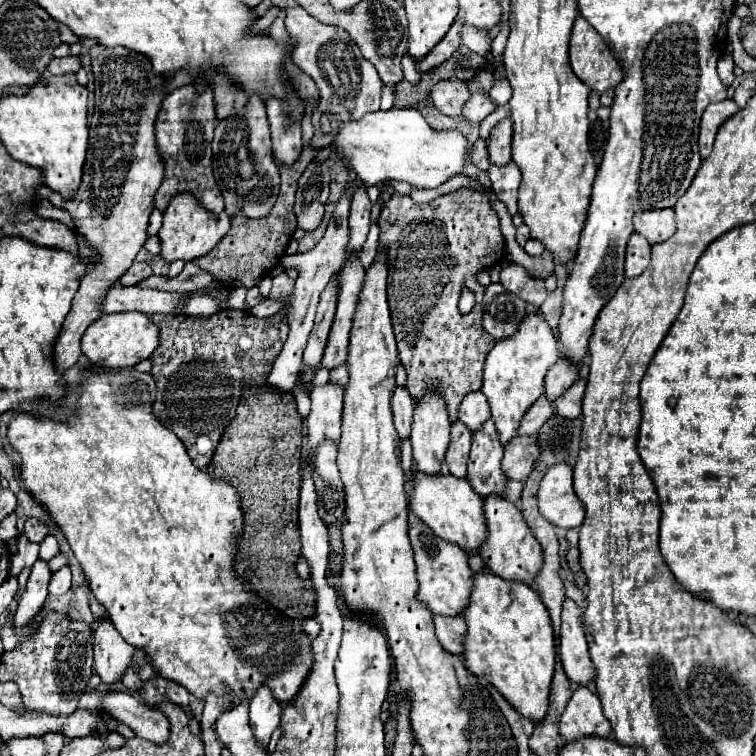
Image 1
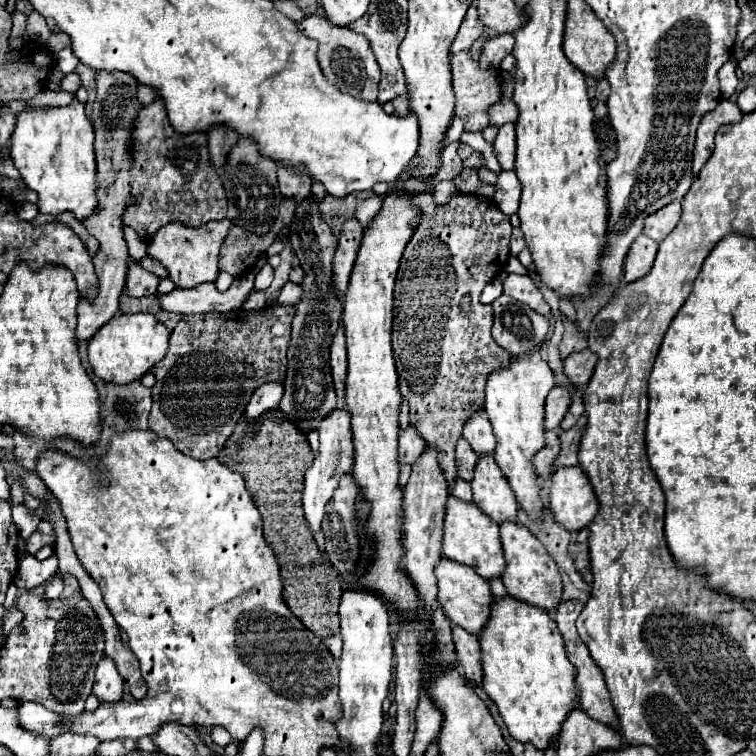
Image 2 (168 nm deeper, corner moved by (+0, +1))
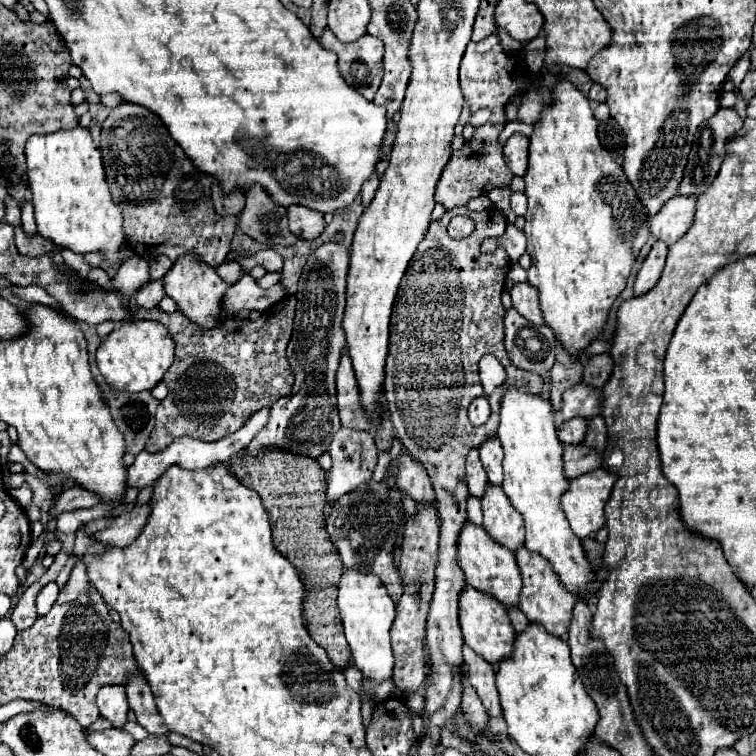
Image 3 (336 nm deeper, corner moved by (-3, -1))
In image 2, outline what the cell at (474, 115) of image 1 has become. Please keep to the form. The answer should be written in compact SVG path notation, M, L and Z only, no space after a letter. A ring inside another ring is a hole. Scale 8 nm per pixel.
M502 99L488 109L488 119L492 127L500 127L504 123L514 123L518 119L518 111L512 99Z

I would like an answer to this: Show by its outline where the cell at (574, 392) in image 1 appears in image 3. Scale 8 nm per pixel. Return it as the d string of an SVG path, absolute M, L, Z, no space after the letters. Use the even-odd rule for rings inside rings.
M575 417L575 419L565 421L557 429L557 437L563 445L579 445L579 443L583 443L585 431L587 431L587 421L581 417Z

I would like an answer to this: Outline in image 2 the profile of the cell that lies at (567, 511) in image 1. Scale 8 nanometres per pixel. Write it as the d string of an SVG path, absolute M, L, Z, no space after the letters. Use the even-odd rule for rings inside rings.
M578 465L558 467L554 471L550 509L556 523L568 531L580 531L592 523L598 511L598 499Z

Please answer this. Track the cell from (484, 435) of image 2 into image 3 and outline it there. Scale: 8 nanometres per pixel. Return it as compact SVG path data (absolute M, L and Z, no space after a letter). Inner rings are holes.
M489 439L487 443L481 445L479 449L481 453L481 463L489 475L489 481L491 485L497 485L501 487L503 485L503 467L501 467L501 461L503 461L503 447L499 443L499 439Z

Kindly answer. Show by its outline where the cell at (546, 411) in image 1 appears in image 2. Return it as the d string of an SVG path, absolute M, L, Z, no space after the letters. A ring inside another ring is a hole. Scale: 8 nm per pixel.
M554 387L546 397L546 417L544 427L546 431L556 431L560 427L562 417L566 415L570 405L570 393L566 387Z

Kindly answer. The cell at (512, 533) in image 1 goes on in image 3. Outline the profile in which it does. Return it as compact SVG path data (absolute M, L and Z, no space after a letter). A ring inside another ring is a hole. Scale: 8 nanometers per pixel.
M521 547L515 553L515 559L519 563L521 575L523 575L523 589L521 589L521 611L527 615L529 623L537 623L541 627L545 627L551 635L555 637L563 637L569 629L571 617L573 617L573 607L577 603L577 597L573 597L557 579L557 575L551 571L553 567L549 565L549 561L541 555L531 553L529 549Z

